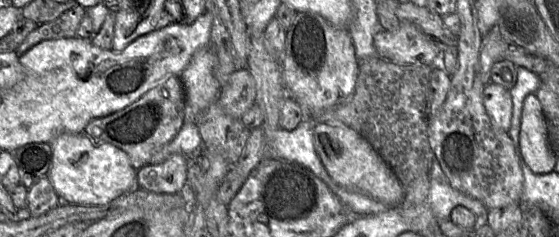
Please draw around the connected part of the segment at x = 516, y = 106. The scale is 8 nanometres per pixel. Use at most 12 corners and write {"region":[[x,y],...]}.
{"region":[[518,66],[512,98],[511,125],[507,133],[518,144],[523,102],[536,93],[543,80]]}

